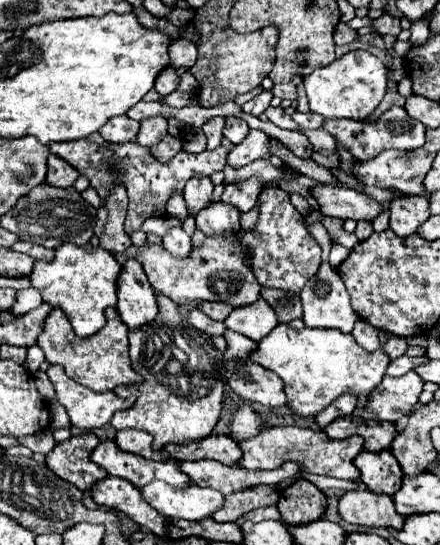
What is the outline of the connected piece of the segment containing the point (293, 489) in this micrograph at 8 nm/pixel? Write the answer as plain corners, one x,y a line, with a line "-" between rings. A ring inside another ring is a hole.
296,479
288,487
280,489
278,511
288,525
302,525
312,519
320,519
326,511
324,493
308,479

